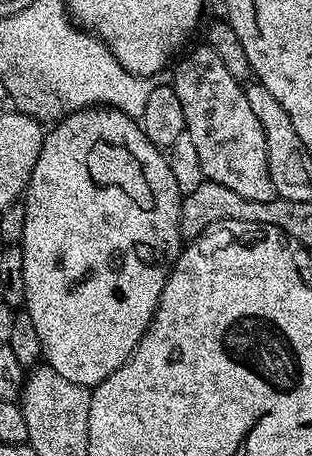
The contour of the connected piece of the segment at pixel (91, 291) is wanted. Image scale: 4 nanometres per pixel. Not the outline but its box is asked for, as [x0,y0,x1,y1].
[22,107,182,387]

